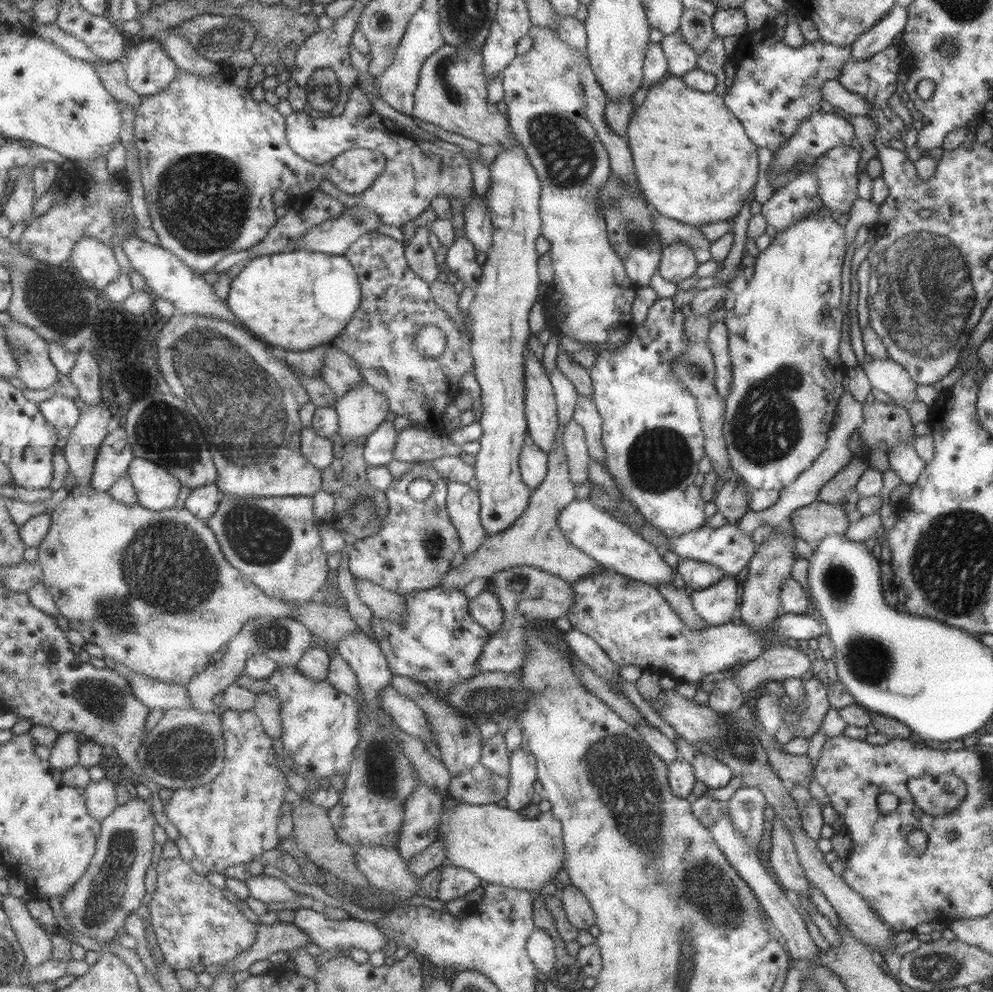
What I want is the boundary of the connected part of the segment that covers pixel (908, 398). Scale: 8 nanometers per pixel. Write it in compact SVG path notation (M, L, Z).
M871 360L862 366L870 386L891 396L893 403L906 409L916 401L916 383L899 365L890 360Z

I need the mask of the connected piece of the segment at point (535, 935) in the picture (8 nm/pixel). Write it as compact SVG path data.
M537 926L527 942L526 948L539 971L551 975L556 974L554 966L558 955L556 941L550 933L549 930Z

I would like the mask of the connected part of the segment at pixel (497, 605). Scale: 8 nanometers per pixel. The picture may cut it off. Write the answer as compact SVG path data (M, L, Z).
M488 587L481 592L480 597L470 600L471 616L474 616L479 624L489 629L490 635L499 633L499 629L505 623L504 609L497 595Z

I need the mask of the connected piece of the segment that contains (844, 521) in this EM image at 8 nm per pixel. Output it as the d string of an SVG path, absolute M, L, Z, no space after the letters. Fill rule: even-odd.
M819 500L795 509L787 519L795 536L807 542L817 543L827 535L845 534L849 525L849 518L839 504Z

